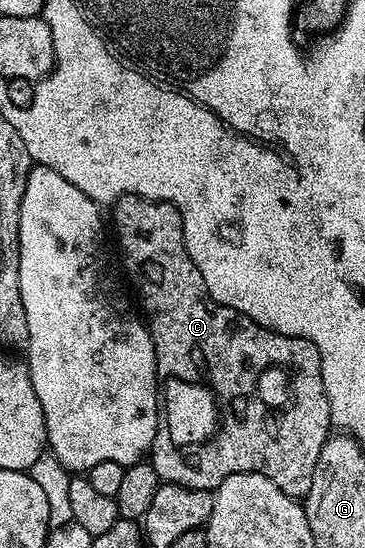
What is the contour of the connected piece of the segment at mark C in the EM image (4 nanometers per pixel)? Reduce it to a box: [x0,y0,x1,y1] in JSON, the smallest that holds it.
[112,195,331,499]

